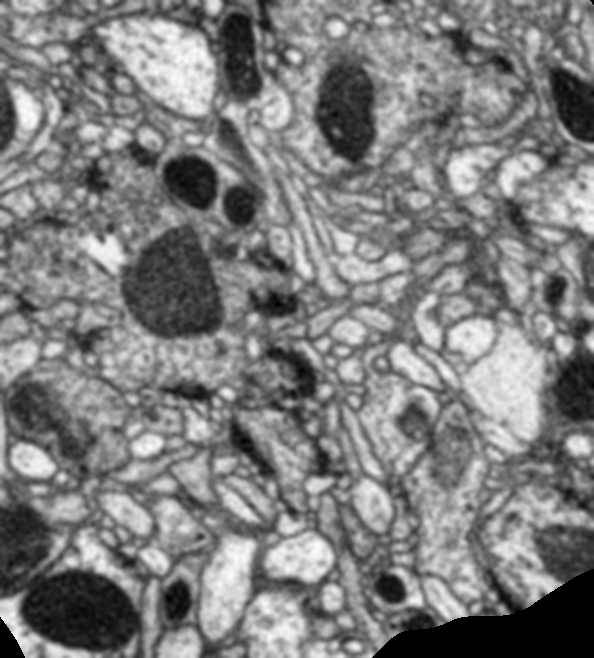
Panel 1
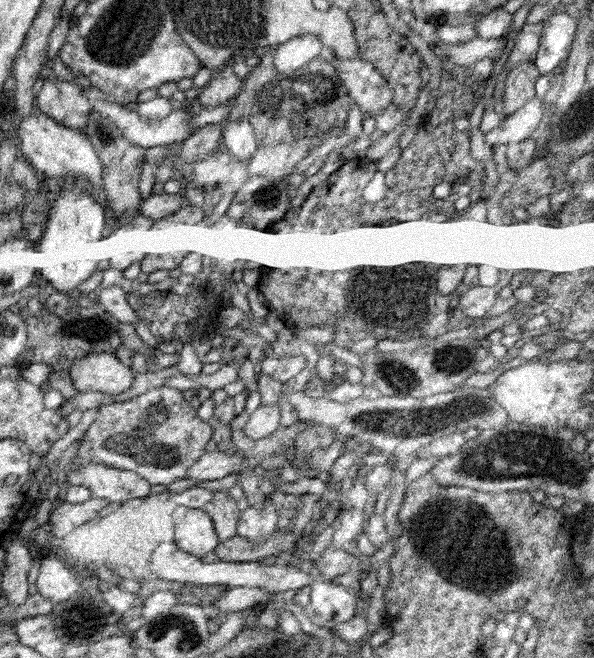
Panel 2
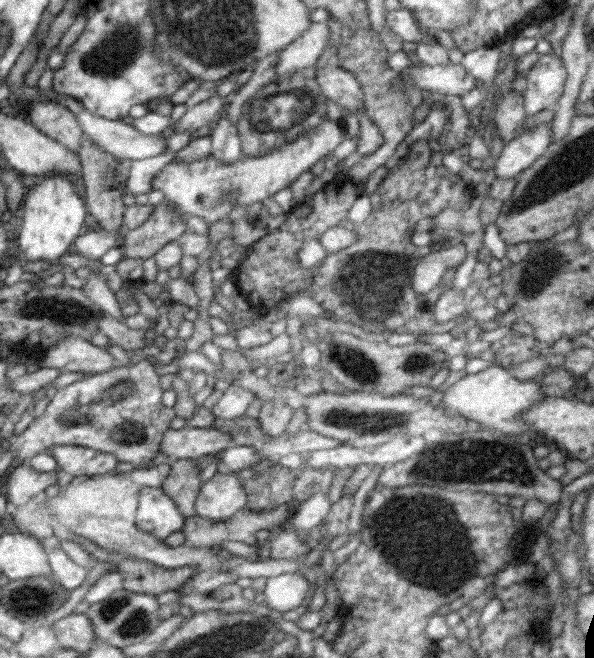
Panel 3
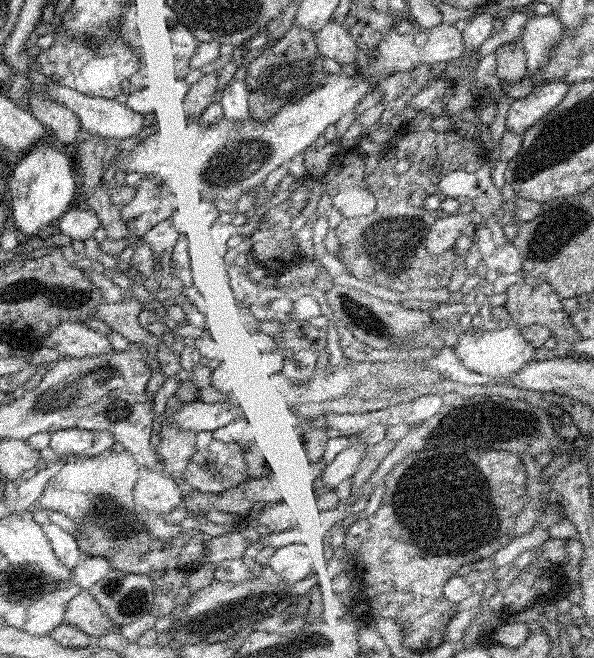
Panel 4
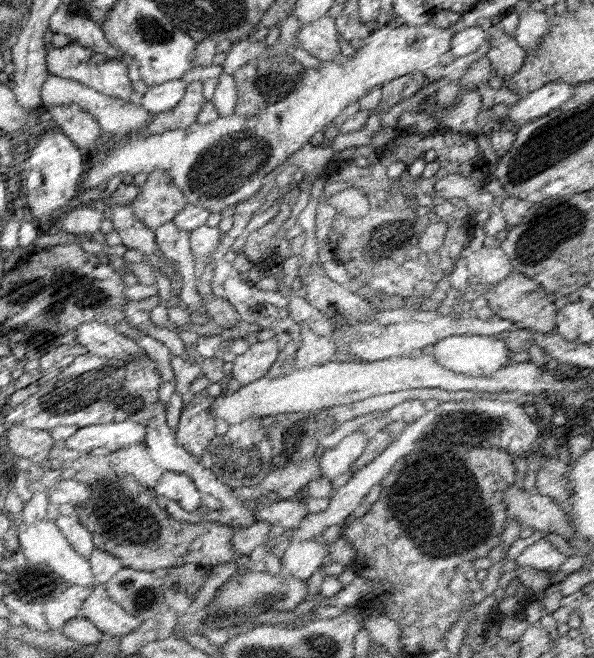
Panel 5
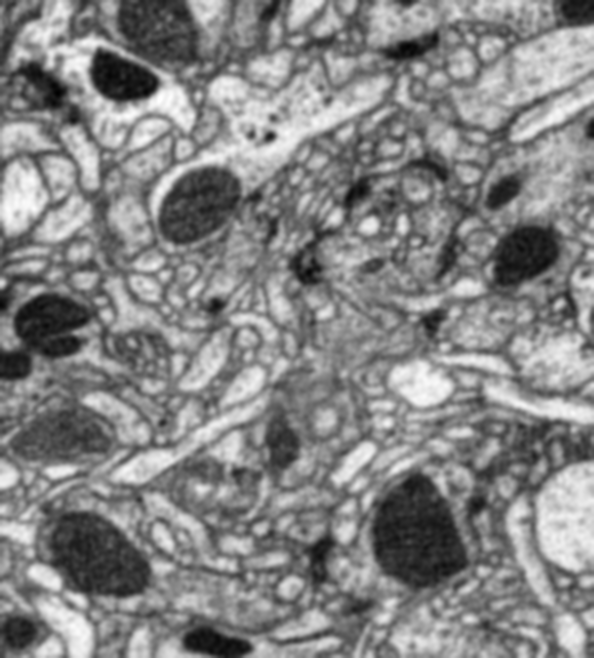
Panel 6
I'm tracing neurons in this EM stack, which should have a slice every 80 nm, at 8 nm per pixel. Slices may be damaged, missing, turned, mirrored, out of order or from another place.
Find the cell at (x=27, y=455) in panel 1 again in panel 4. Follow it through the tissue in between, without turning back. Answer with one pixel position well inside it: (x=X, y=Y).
(x=315, y=11)

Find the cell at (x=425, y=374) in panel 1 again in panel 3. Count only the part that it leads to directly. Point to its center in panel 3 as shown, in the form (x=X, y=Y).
(x=190, y=443)

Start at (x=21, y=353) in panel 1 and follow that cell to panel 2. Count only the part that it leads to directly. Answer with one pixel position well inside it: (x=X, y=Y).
(x=372, y=92)

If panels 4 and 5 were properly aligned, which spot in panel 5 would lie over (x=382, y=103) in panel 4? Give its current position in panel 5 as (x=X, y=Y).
(x=374, y=105)

